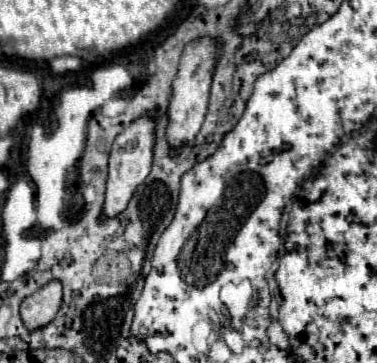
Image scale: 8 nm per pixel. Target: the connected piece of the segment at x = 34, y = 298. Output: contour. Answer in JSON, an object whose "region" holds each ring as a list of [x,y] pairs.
{"region":[[[49,282],[29,298],[21,302],[21,320],[27,330],[37,330],[47,326],[61,306],[61,284]]]}

